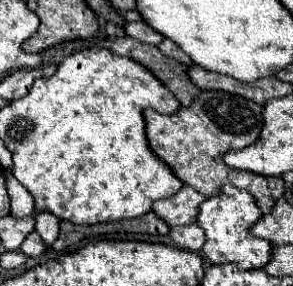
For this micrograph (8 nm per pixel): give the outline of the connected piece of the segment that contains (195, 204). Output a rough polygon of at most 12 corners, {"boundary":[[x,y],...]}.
{"boundary":[[191,185],[155,201],[153,211],[171,227],[195,223],[207,197]]}

